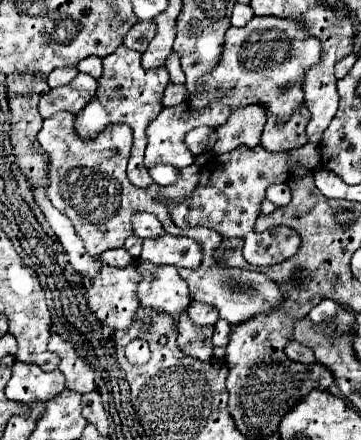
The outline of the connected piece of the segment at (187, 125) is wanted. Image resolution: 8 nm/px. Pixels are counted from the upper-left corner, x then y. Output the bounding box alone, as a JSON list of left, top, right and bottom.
[145,16,321,168]

